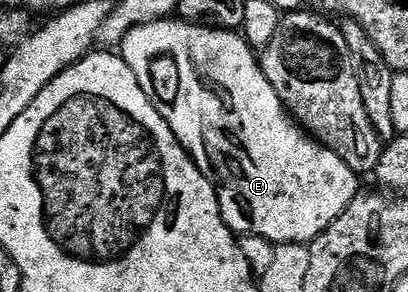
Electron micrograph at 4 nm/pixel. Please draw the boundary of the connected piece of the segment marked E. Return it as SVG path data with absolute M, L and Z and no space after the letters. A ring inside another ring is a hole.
M171 16L162 18L159 22L149 22L143 26L132 28L132 32L128 32L126 39L120 44L120 56L126 61L128 68L132 68L136 80L140 80L140 88L144 88L148 100L152 100L156 112L160 112L160 116L164 116L168 128L172 128L178 143L186 149L191 160L198 165L206 179L213 184L220 204L222 219L230 225L230 229L234 231L235 235L264 236L264 240L275 244L315 242L346 211L348 204L352 204L352 200L360 192L360 186L358 186L360 175L352 168L348 168L348 164L344 164L344 160L340 160L340 156L336 156L336 152L332 152L327 146L315 140L294 121L290 111L280 100L280 96L276 96L276 88L272 88L272 84L268 84L259 59L256 57L255 48L246 41L241 33L232 30L215 30L212 26L200 26L197 22L183 22L177 17Z

